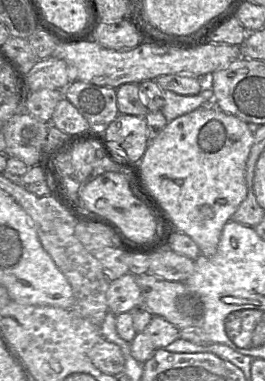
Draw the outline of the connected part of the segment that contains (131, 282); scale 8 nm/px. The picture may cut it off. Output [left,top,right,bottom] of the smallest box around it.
[107,273,142,315]

